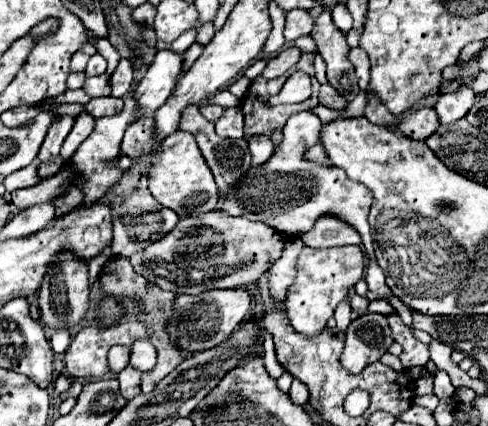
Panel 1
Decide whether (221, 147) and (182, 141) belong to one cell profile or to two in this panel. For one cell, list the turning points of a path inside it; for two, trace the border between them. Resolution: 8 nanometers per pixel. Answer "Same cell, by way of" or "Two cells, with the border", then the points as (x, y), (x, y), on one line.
Two cells, with the border (178, 130), (190, 132), (195, 136), (206, 163), (213, 173), (220, 193)

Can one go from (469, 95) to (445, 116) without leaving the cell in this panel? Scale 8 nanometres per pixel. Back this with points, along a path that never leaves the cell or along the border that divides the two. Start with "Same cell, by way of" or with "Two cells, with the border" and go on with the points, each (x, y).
Same cell, by way of (458, 109)

